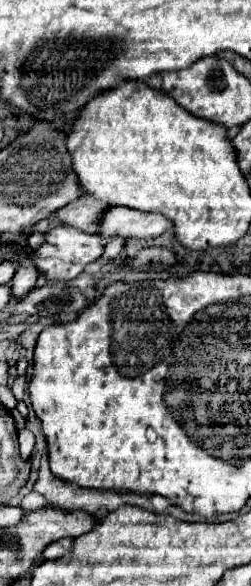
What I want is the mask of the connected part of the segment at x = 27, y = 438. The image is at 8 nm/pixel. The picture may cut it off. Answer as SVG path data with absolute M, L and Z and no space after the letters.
M21 430L19 432L19 446L21 446L21 458L29 460L31 452L33 452L33 444L35 444L35 436L31 430Z

